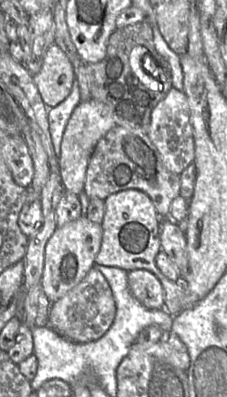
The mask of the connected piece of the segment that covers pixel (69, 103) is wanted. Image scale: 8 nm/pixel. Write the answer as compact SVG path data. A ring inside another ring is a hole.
M75 78L72 90L60 104L48 109L48 124L51 140L57 158L61 154L61 142L66 125L76 106L81 102L79 83Z

